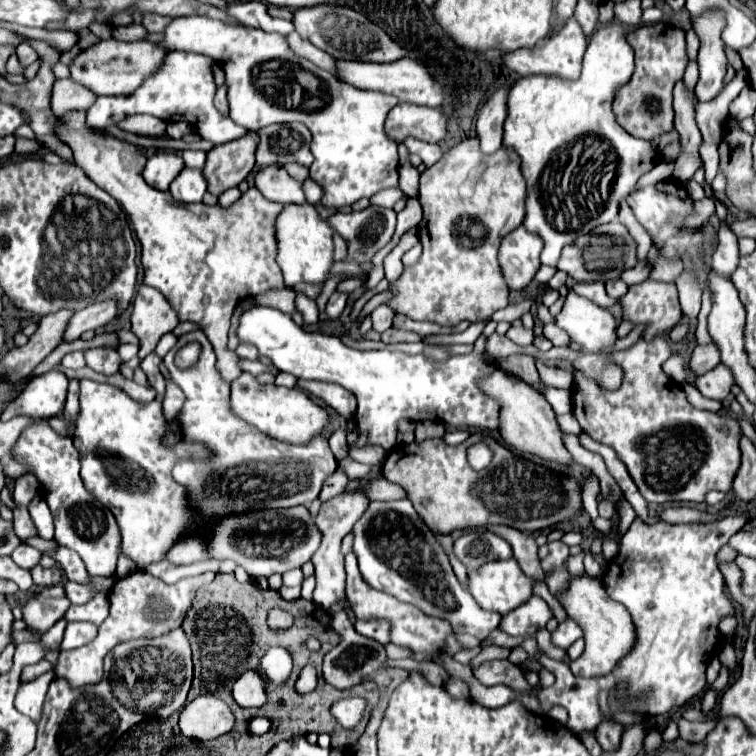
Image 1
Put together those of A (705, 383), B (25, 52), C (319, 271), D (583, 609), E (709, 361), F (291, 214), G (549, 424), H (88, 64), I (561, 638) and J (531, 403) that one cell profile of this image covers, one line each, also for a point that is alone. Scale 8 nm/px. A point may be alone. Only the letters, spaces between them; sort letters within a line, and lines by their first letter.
A
B
C F
D
E
G J
H
I

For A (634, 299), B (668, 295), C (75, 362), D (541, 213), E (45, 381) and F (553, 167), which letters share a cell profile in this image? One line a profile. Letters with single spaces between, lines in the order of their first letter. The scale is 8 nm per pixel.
A B
C
D F
E

